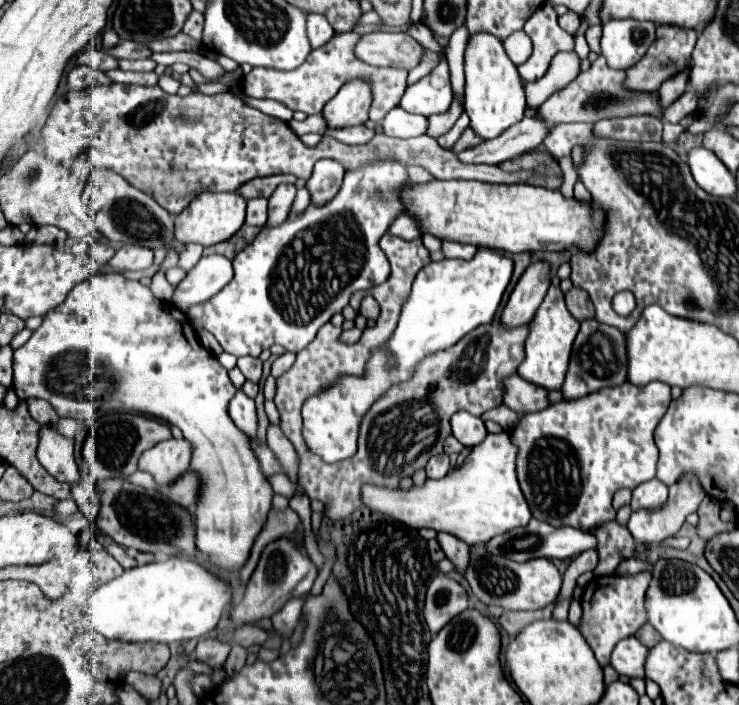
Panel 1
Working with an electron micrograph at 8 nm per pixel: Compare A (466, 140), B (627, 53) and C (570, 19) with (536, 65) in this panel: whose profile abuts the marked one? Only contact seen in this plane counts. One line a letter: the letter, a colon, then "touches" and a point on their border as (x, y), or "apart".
A: apart
B: apart
C: touches (562, 28)

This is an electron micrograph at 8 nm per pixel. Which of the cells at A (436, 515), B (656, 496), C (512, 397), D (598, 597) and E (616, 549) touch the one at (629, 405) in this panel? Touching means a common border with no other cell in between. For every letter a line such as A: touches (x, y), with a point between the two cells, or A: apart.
A: touches (515, 461)
B: touches (643, 481)
C: touches (536, 411)
D: apart
E: touches (603, 523)

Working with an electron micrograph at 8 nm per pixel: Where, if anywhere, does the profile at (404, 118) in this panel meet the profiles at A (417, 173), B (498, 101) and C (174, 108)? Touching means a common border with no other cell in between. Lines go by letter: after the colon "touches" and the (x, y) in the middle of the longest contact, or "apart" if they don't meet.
A: apart
B: apart
C: touches (400, 137)

